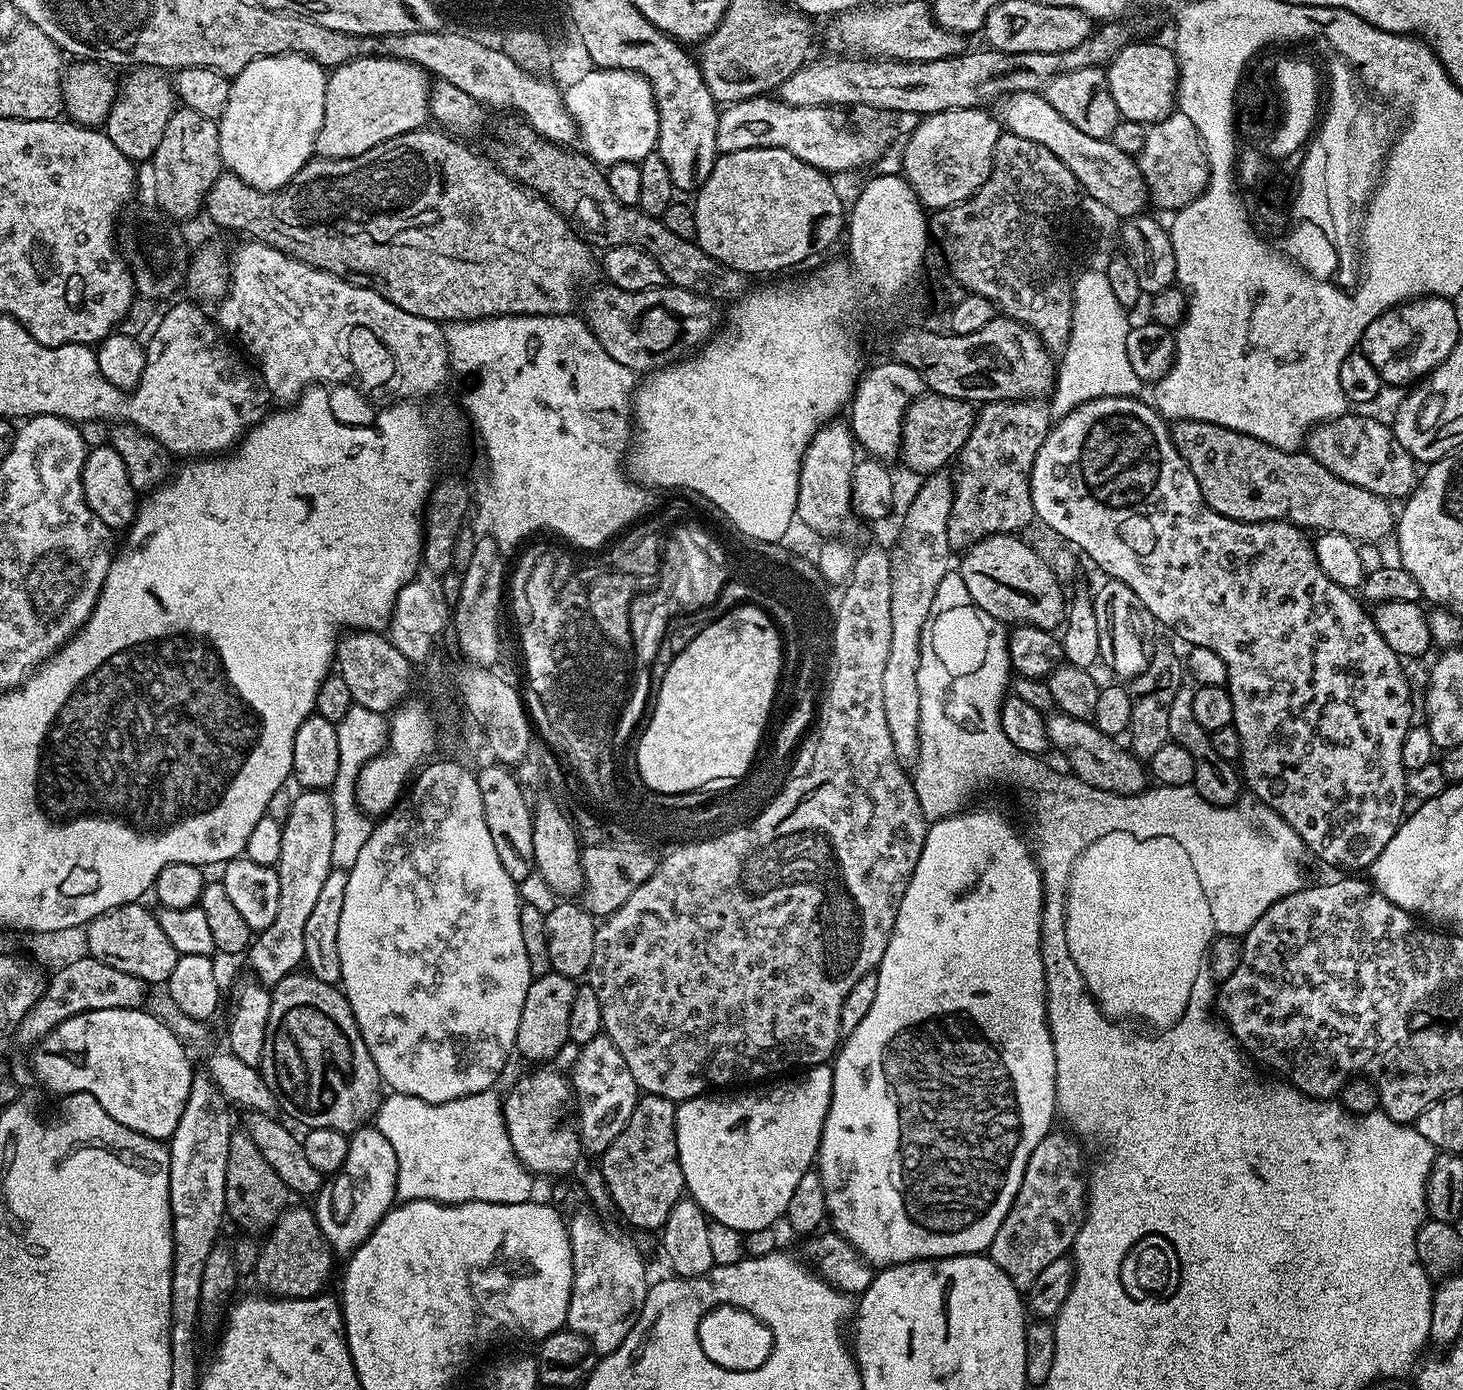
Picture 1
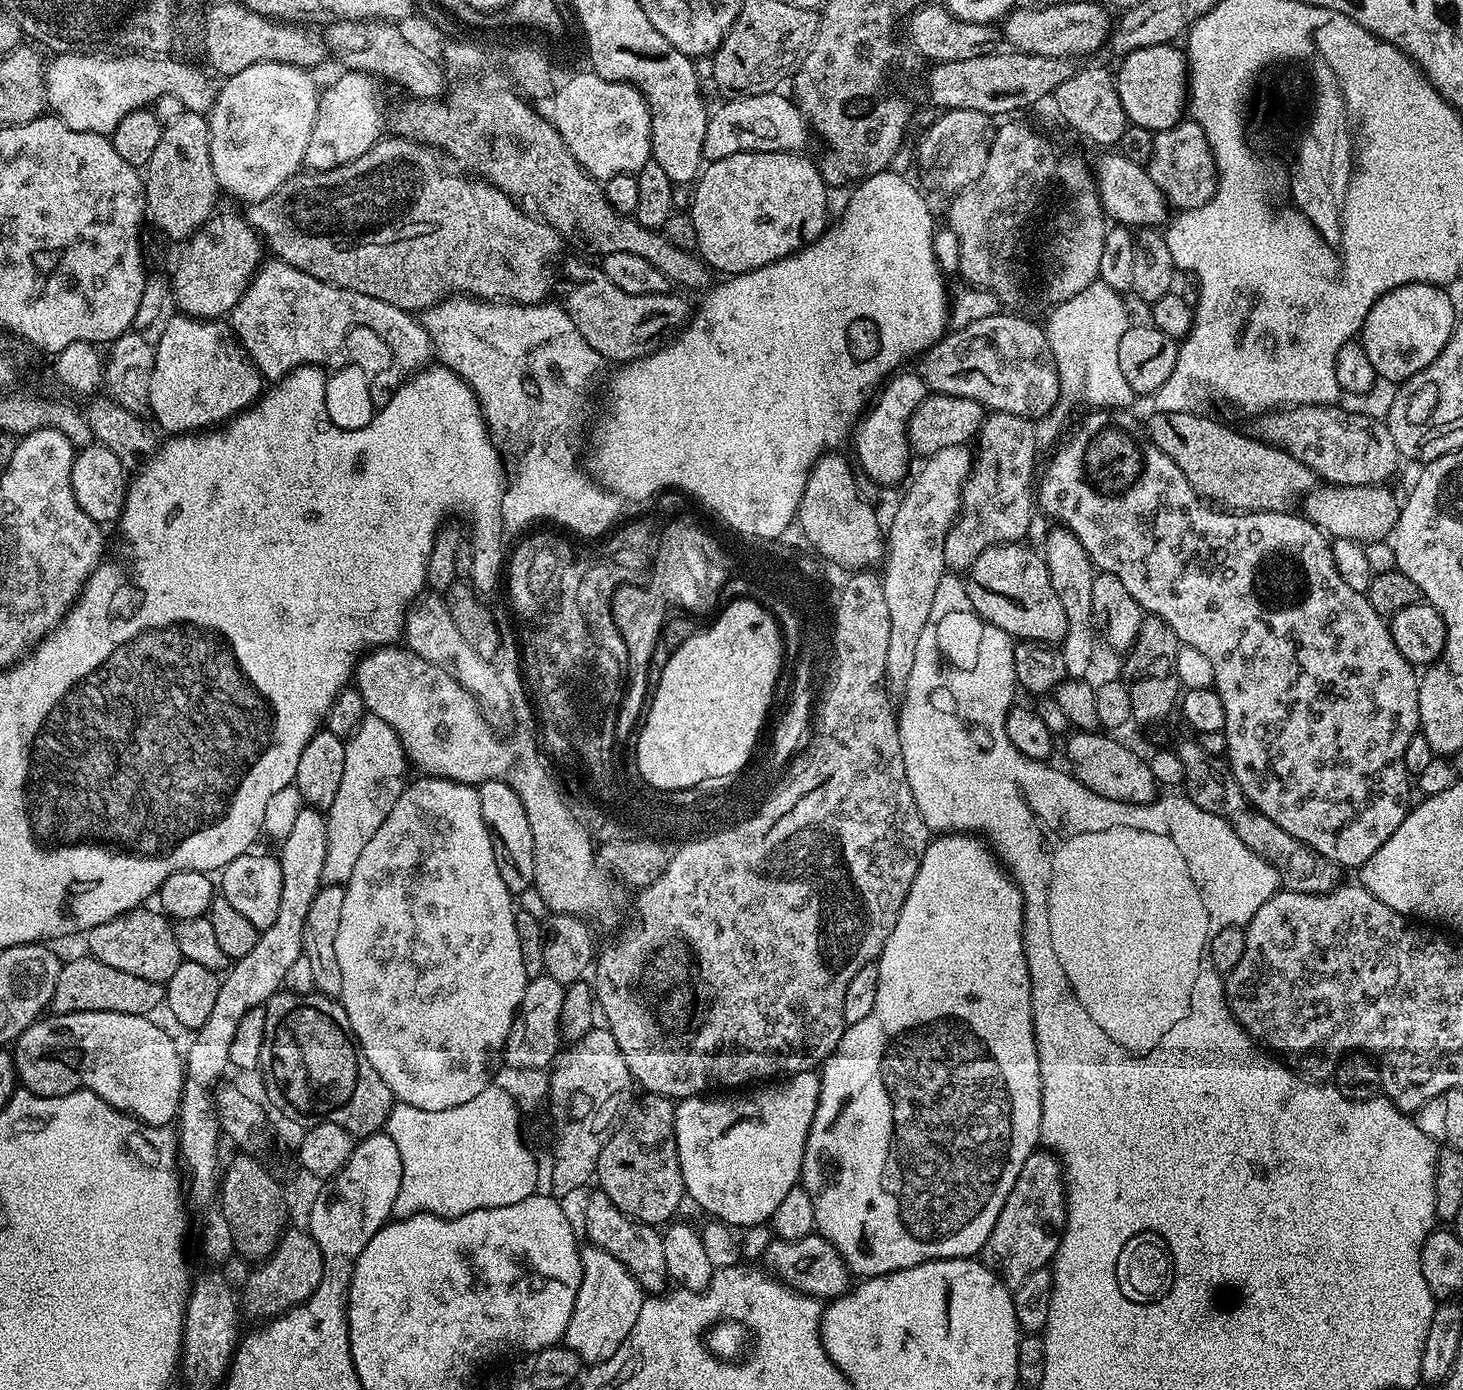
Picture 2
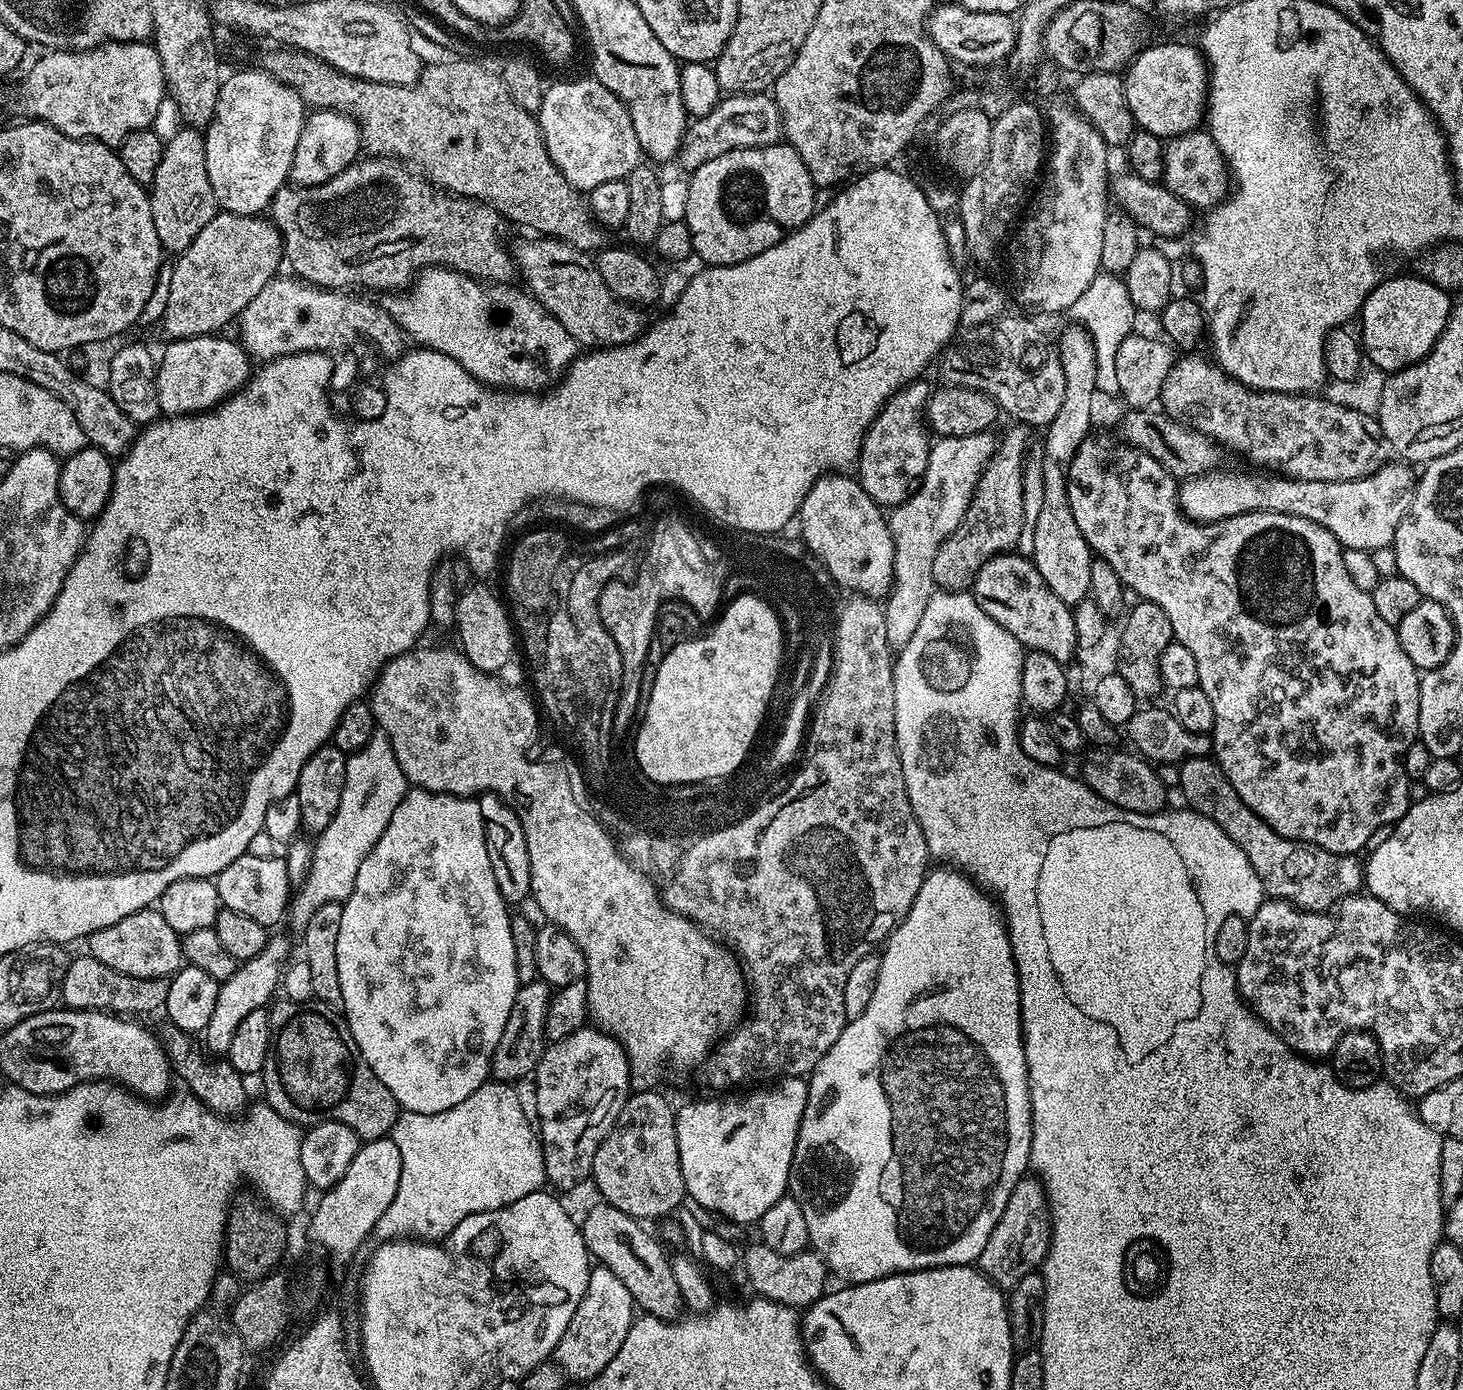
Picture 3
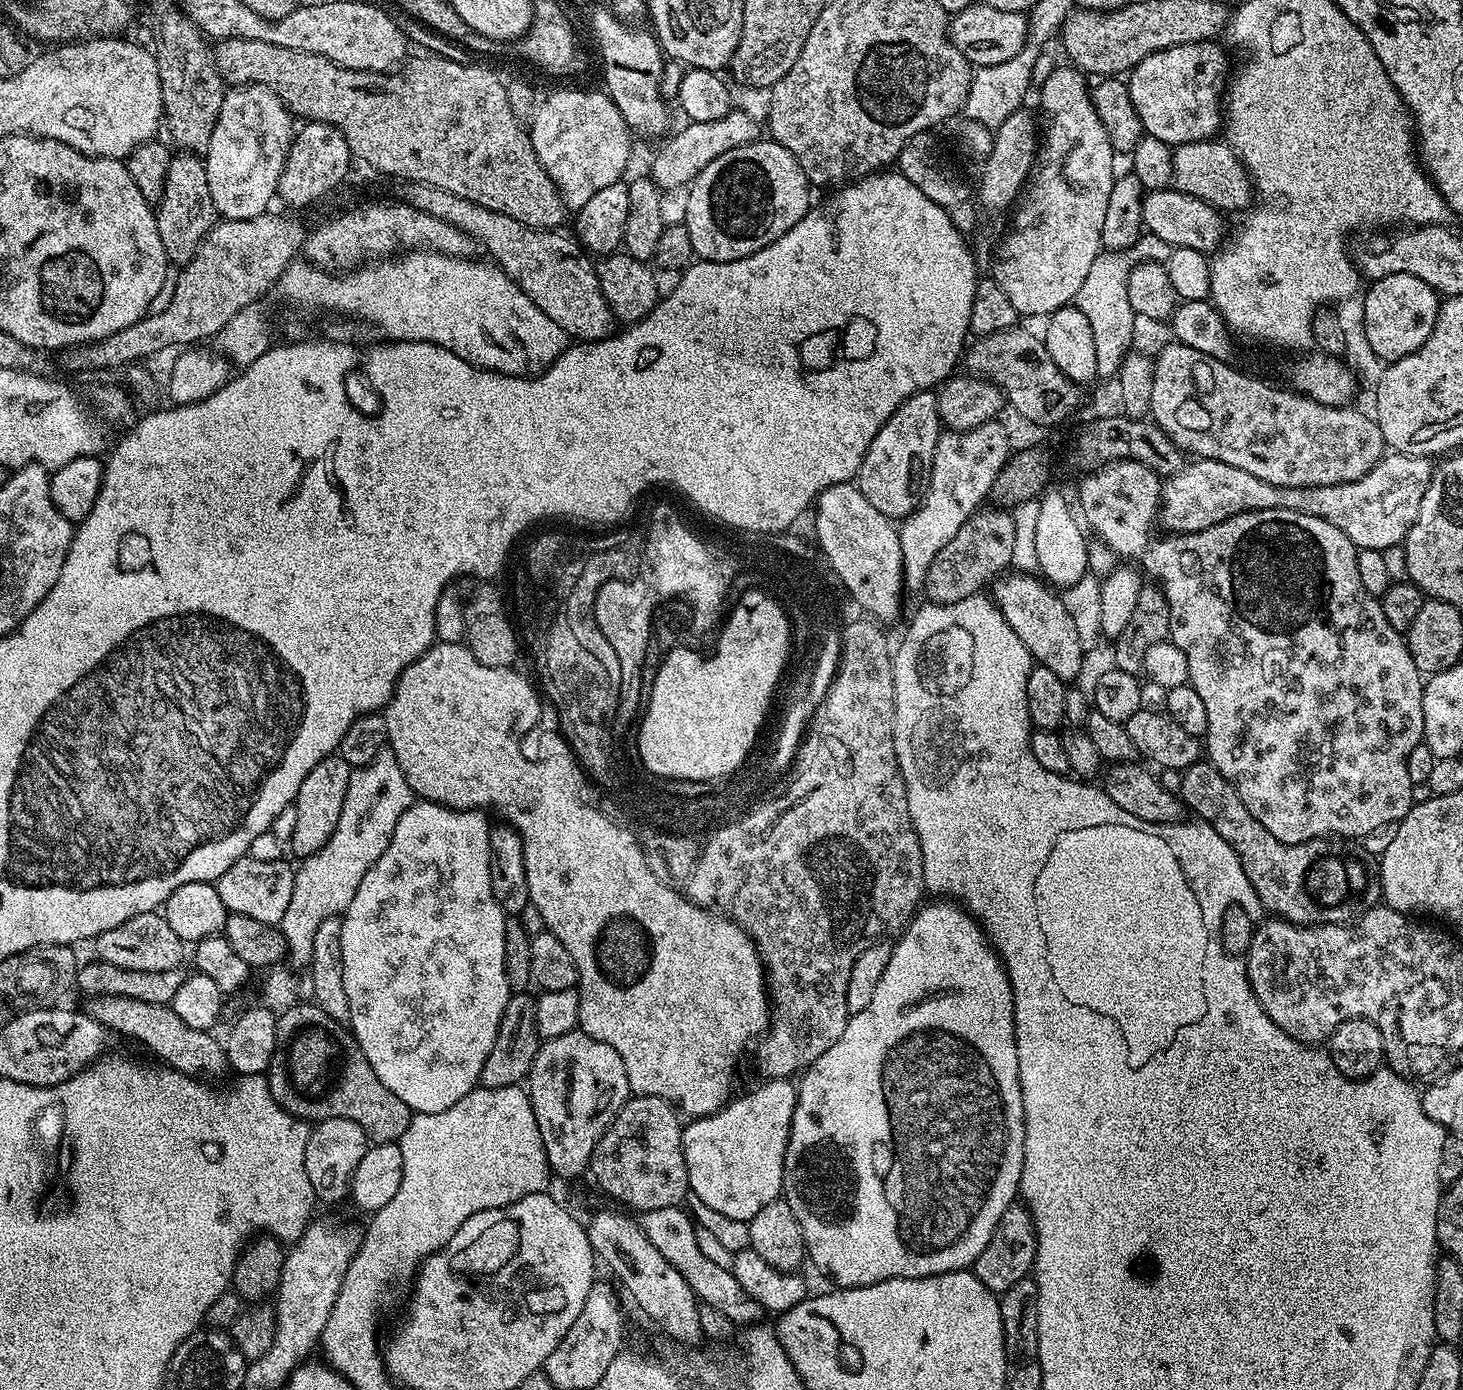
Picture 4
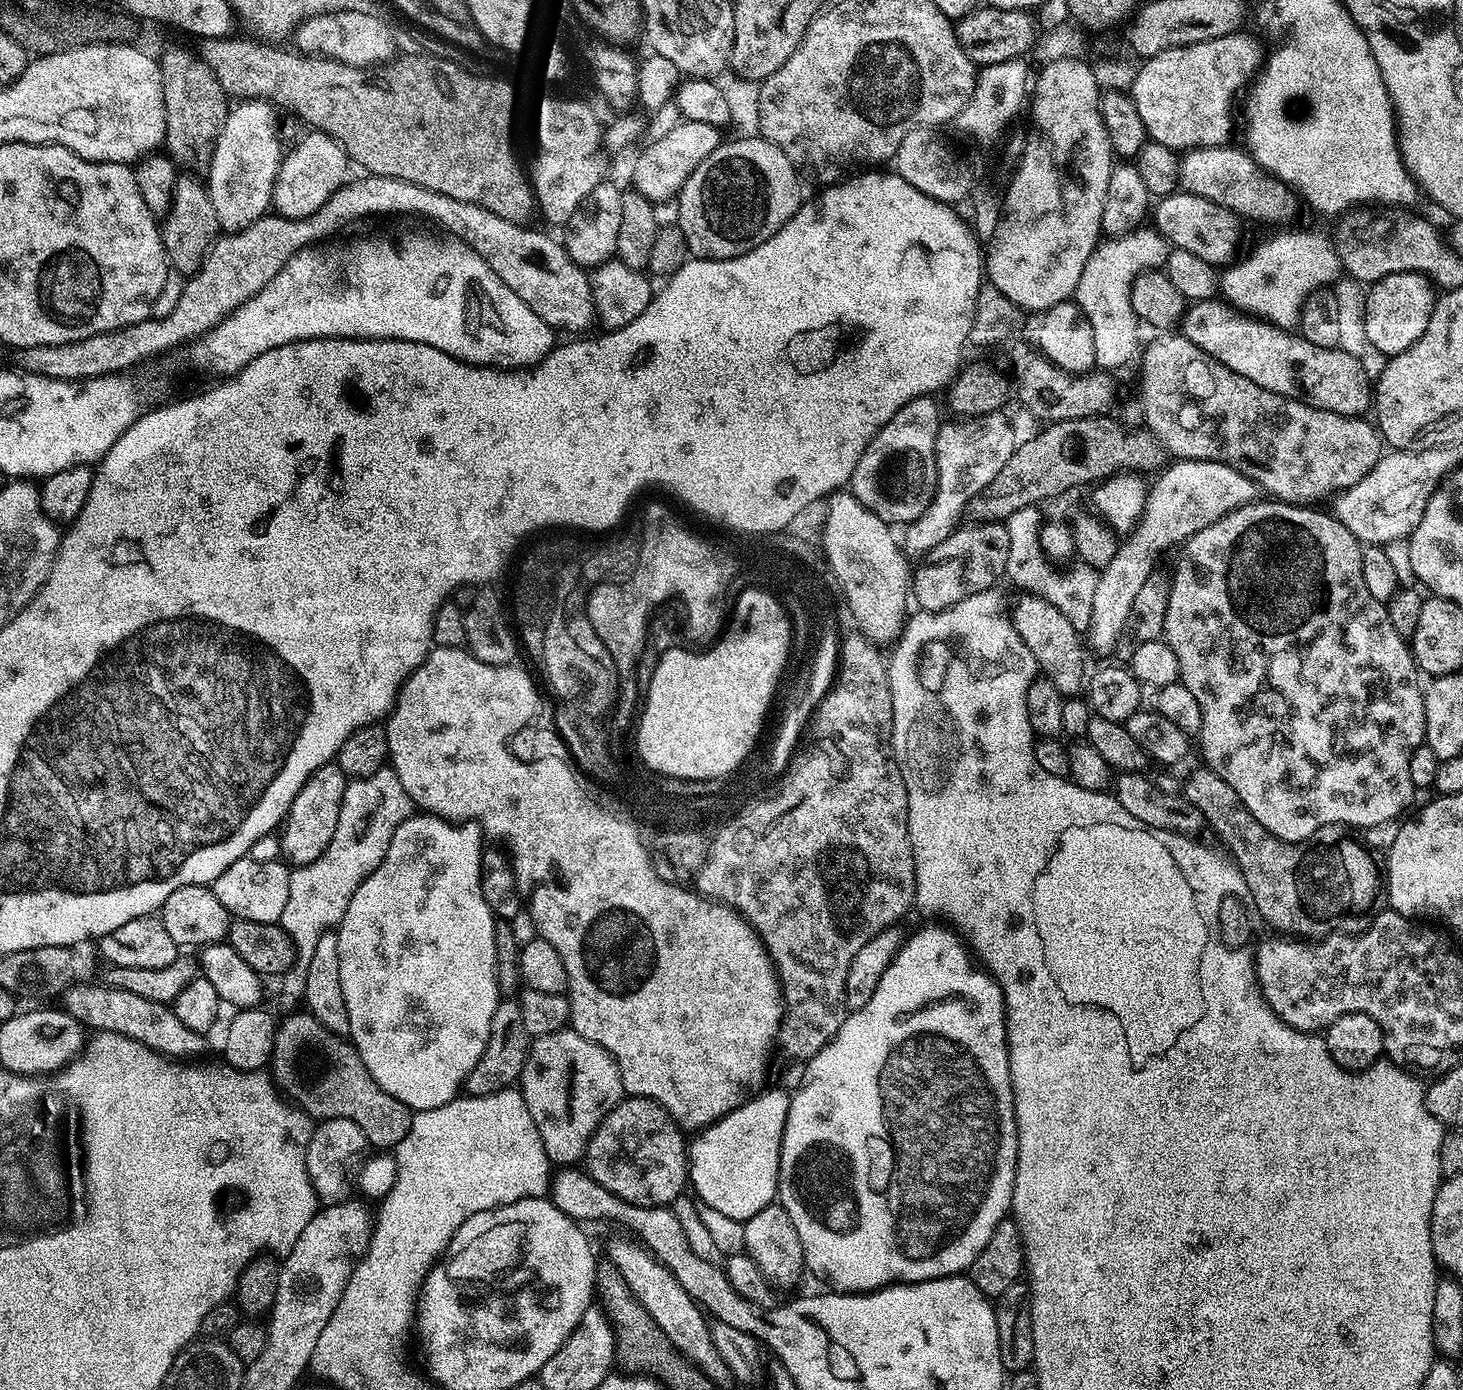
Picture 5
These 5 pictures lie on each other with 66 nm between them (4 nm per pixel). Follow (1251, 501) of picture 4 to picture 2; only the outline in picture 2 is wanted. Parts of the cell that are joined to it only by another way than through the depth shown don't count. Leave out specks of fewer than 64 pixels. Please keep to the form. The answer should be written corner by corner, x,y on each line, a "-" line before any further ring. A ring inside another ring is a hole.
1384,484
1317,486
1305,494
1303,504
1304,519
1321,532
1337,540
1359,540
1363,545
1391,537
1402,507
1401,501
1396,501
1395,494

